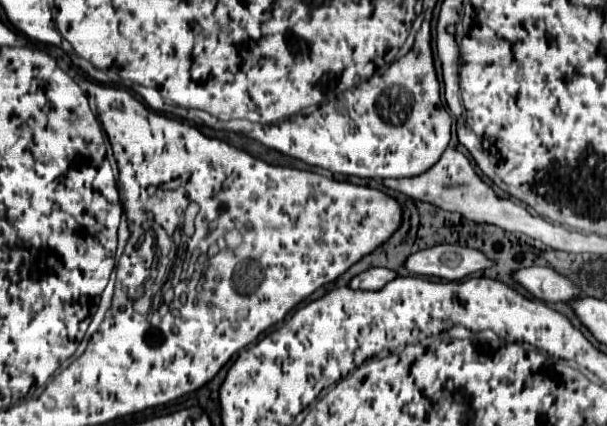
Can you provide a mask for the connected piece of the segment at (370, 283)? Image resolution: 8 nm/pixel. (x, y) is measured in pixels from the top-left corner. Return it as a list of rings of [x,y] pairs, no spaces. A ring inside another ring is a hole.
[[[367,269],[367,271],[363,271],[361,275],[353,277],[353,281],[349,283],[349,287],[375,291],[375,289],[385,287],[391,279],[397,279],[397,277],[399,277],[399,275],[397,275],[395,271],[391,271],[391,269]]]

